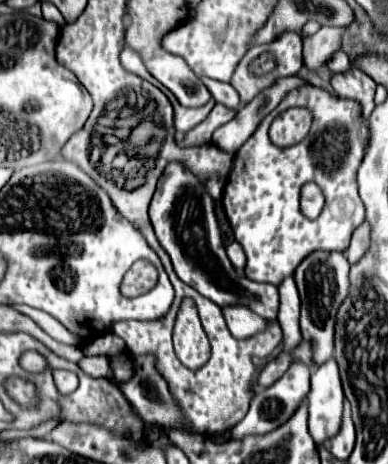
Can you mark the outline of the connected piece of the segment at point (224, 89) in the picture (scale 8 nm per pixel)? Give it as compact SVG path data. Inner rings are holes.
M201 78L201 82L205 82L207 90L215 98L215 102L221 102L229 108L239 108L239 94L235 92L235 88L231 88L231 84L209 80L209 78Z

